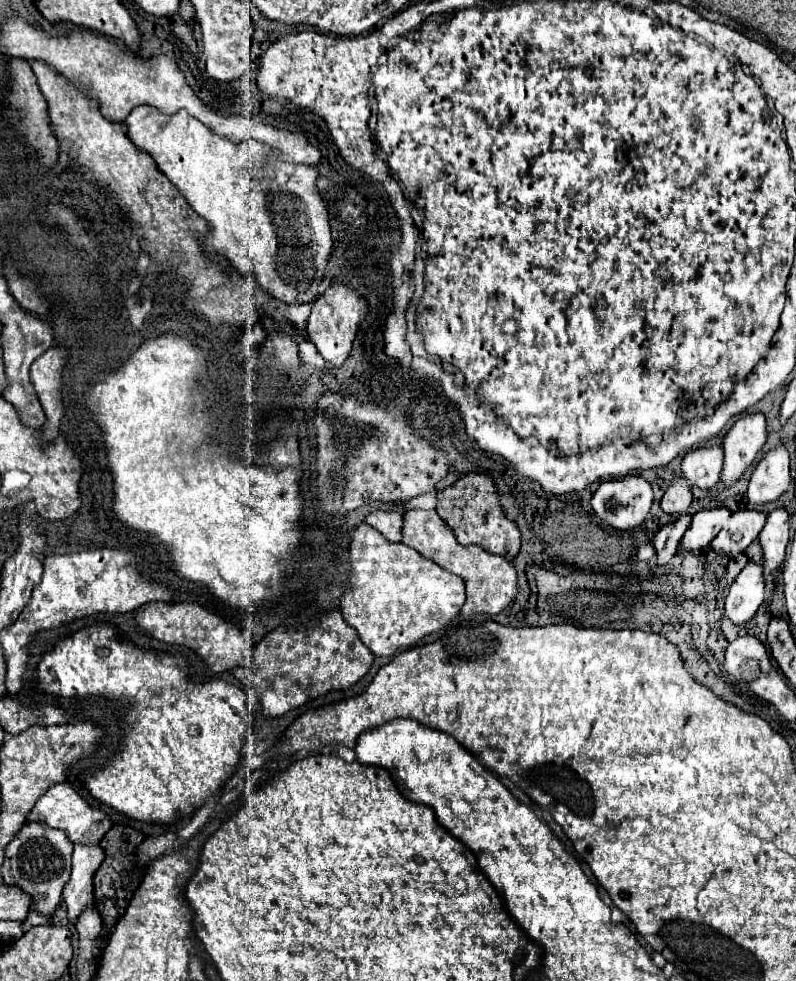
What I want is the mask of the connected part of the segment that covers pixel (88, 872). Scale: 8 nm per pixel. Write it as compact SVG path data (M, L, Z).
M74 845L72 855L72 877L64 887L64 901L68 907L70 923L76 923L76 917L94 903L94 883L92 877L104 861L104 851L98 845Z

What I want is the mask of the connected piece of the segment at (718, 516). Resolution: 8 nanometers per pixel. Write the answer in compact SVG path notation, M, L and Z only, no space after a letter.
M716 507L716 509L704 509L698 511L694 515L692 527L686 531L686 535L682 537L680 549L702 549L706 545L710 545L710 541L720 533L720 529L724 527L724 523L730 519L732 511L726 507Z

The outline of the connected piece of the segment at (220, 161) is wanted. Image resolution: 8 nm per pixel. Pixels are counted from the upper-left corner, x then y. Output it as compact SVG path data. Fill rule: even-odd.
M138 105L126 117L126 125L132 143L154 159L158 171L166 175L188 205L212 225L212 231L206 237L206 245L212 253L226 257L232 269L246 269L246 273L258 277L258 283L284 303L306 305L318 297L318 285L324 279L334 241L324 203L314 189L314 181L318 177L316 167L282 167L280 161L270 157L270 149L266 149L266 145L258 141L226 141L198 123L198 119L188 115L188 111L164 115L150 105Z

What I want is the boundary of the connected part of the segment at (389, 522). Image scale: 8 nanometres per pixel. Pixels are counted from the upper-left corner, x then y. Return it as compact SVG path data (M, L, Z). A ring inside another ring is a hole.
M374 511L366 517L366 523L370 523L376 531L384 535L390 543L402 541L402 513L398 511Z

